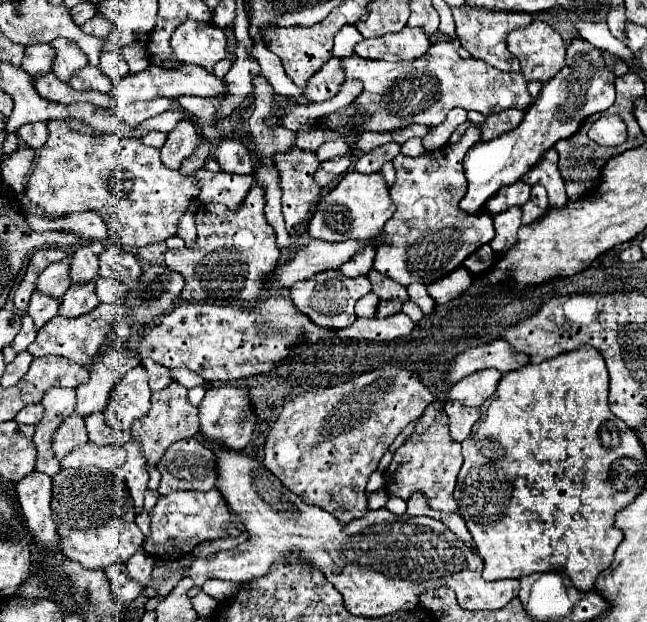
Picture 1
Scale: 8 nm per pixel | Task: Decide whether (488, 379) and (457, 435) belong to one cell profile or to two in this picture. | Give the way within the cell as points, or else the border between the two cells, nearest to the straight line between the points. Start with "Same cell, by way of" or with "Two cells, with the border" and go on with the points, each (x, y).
Two cells, with the border (445, 401), (452, 400), (459, 402), (459, 404), (467, 405), (468, 407), (480, 408)

